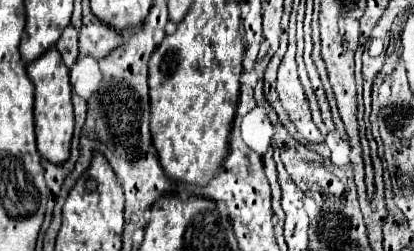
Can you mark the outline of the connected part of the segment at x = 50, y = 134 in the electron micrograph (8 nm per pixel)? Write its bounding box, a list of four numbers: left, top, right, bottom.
[26,47,74,163]

